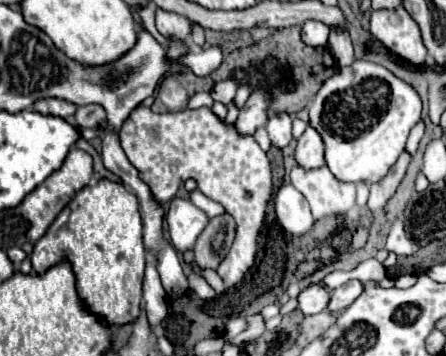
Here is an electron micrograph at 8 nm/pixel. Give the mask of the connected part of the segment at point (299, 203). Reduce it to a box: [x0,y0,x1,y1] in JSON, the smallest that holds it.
[274,184,314,236]

